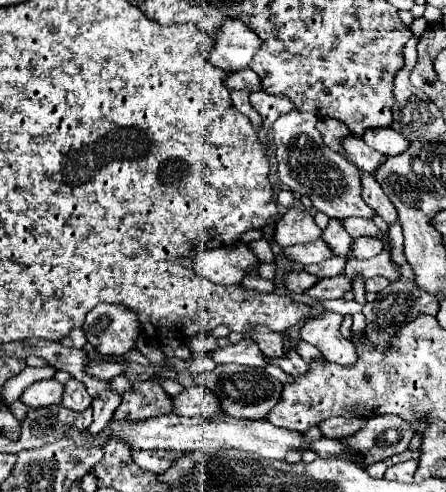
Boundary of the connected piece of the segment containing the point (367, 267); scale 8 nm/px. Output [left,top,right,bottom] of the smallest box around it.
[344,250,400,282]

